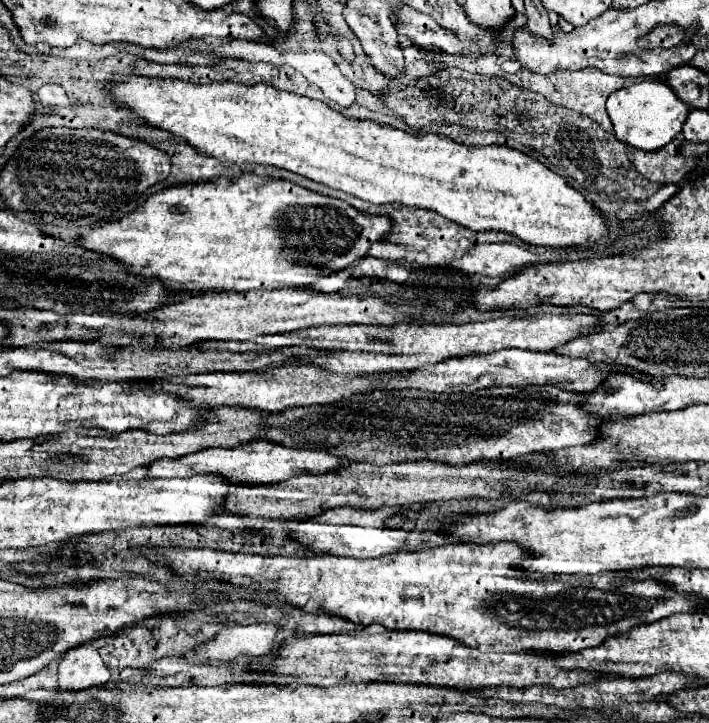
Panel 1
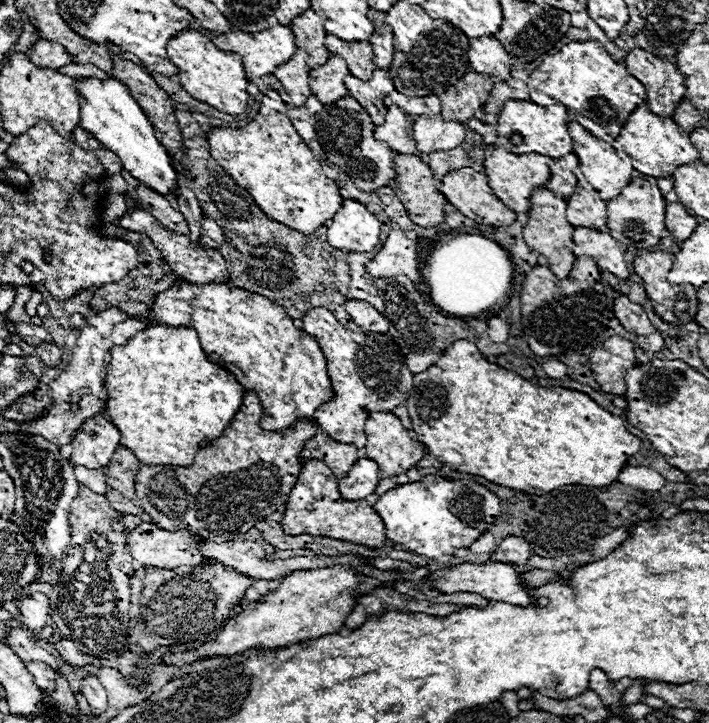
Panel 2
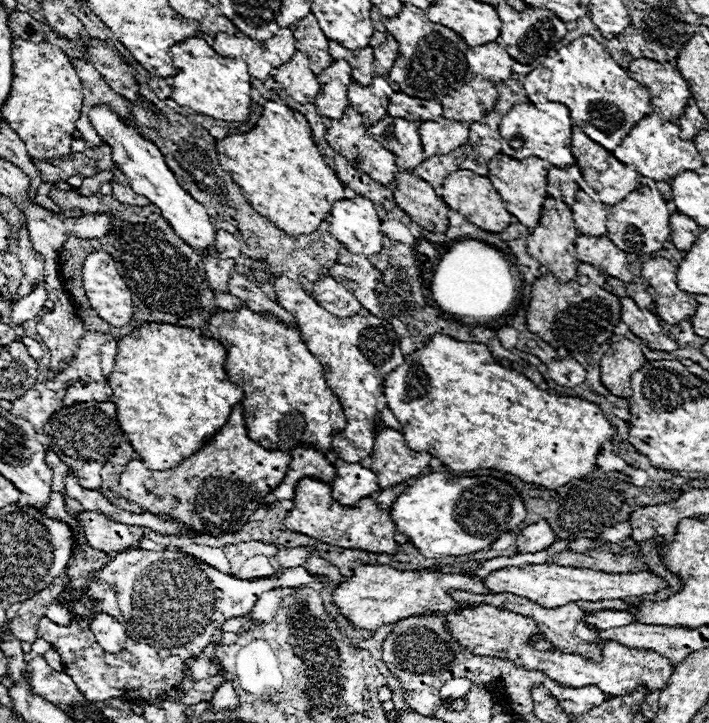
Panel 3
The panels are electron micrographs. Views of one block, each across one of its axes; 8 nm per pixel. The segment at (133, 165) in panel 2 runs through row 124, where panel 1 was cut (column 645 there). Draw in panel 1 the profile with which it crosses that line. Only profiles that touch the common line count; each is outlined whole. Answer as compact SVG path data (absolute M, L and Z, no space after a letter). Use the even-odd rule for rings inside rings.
M642 80L628 88L616 90L608 102L608 116L614 126L614 136L622 144L630 144L632 148L654 152L666 146L670 140L674 140L676 134L680 134L686 118L688 118L688 104L680 102L676 94L672 94L672 88L668 88L664 82L658 80Z

